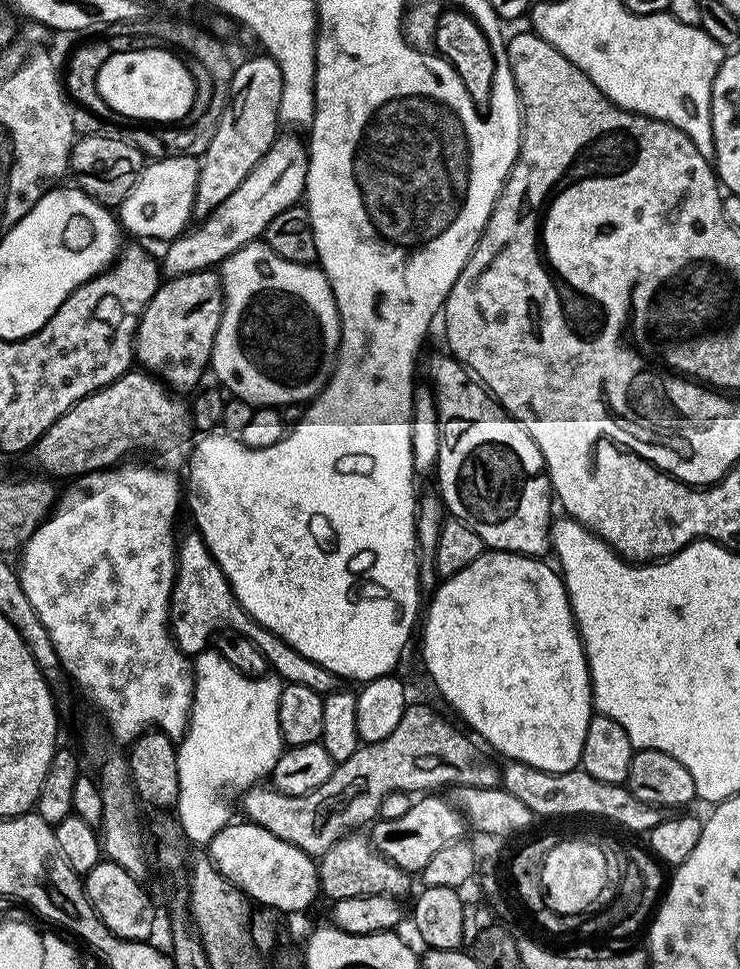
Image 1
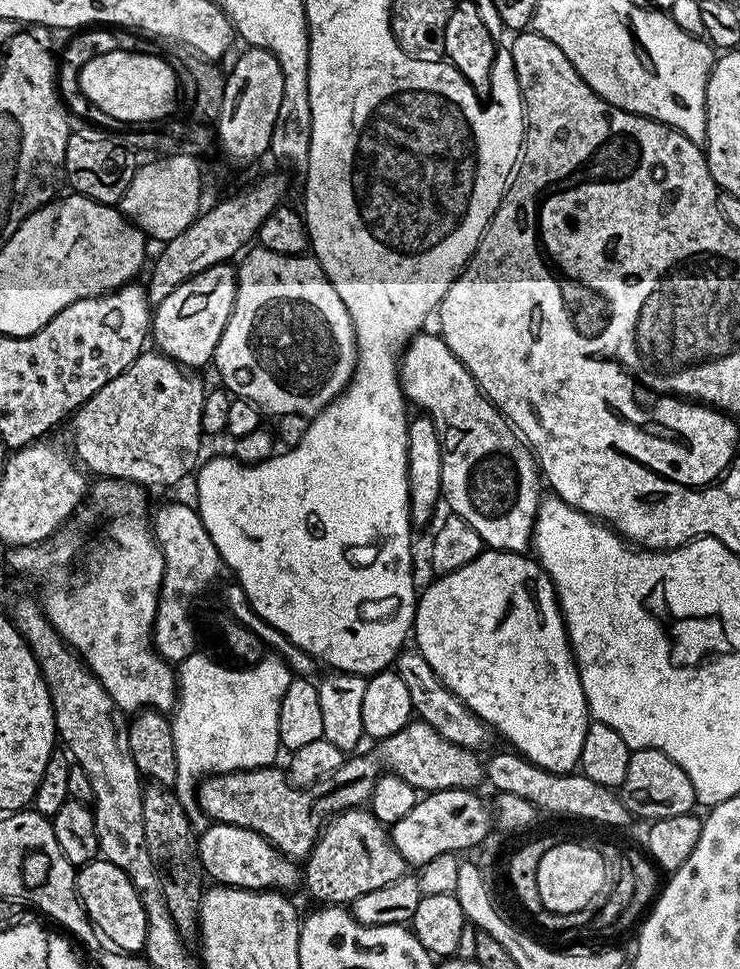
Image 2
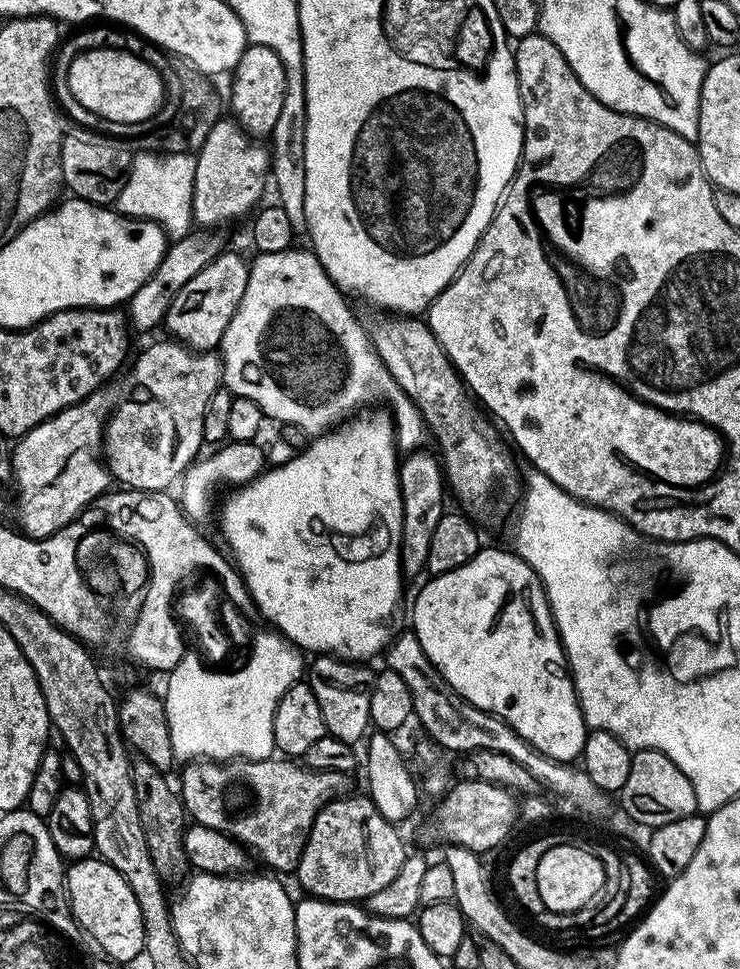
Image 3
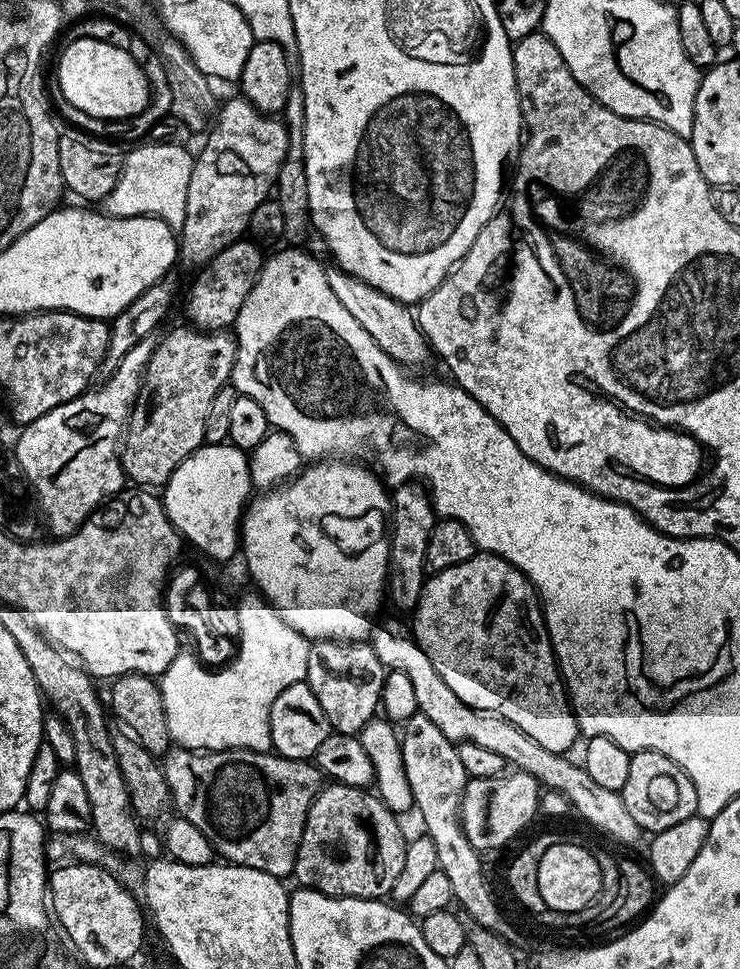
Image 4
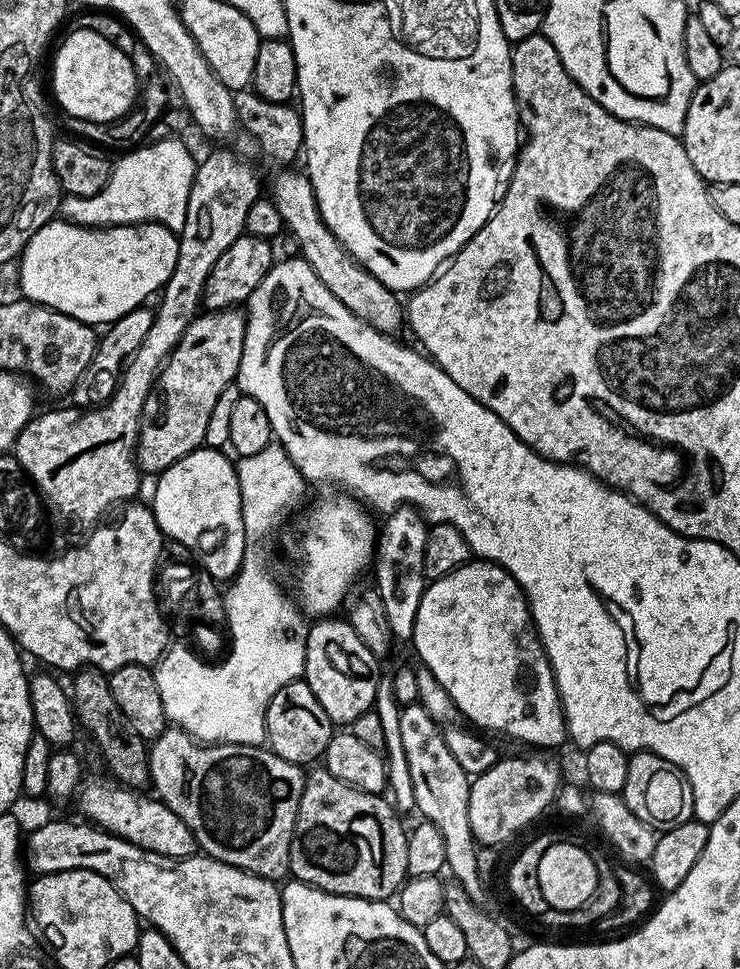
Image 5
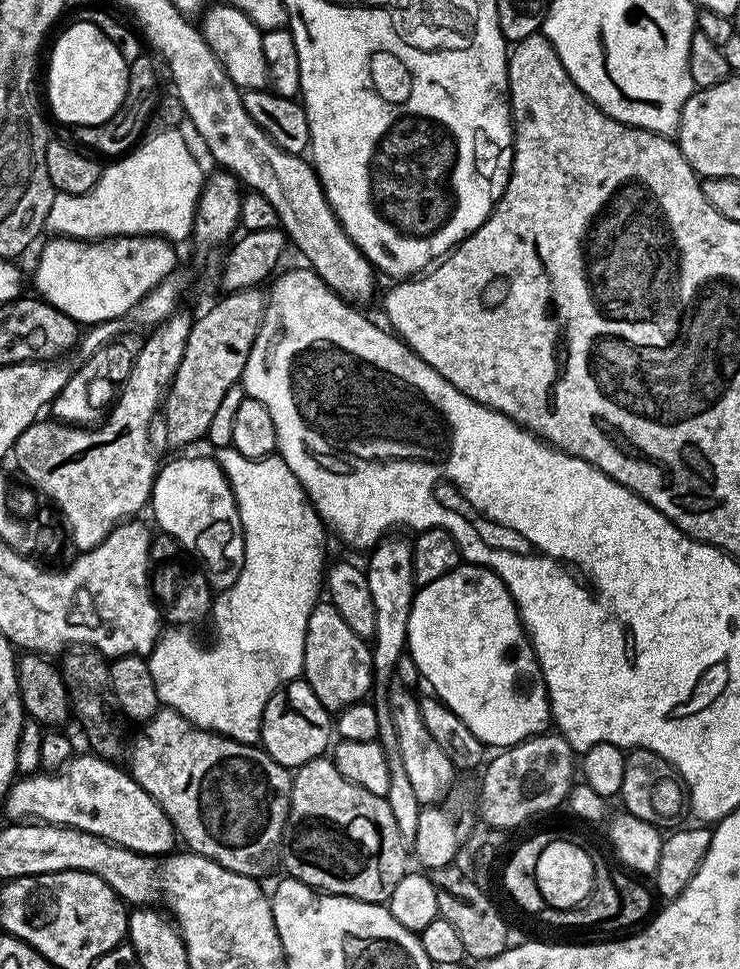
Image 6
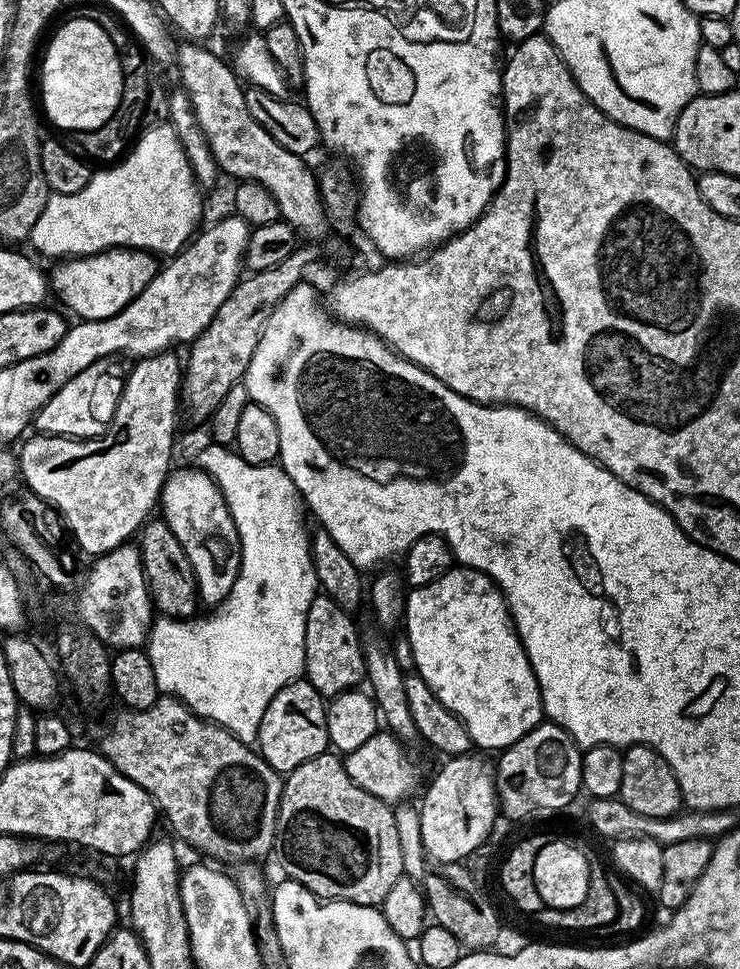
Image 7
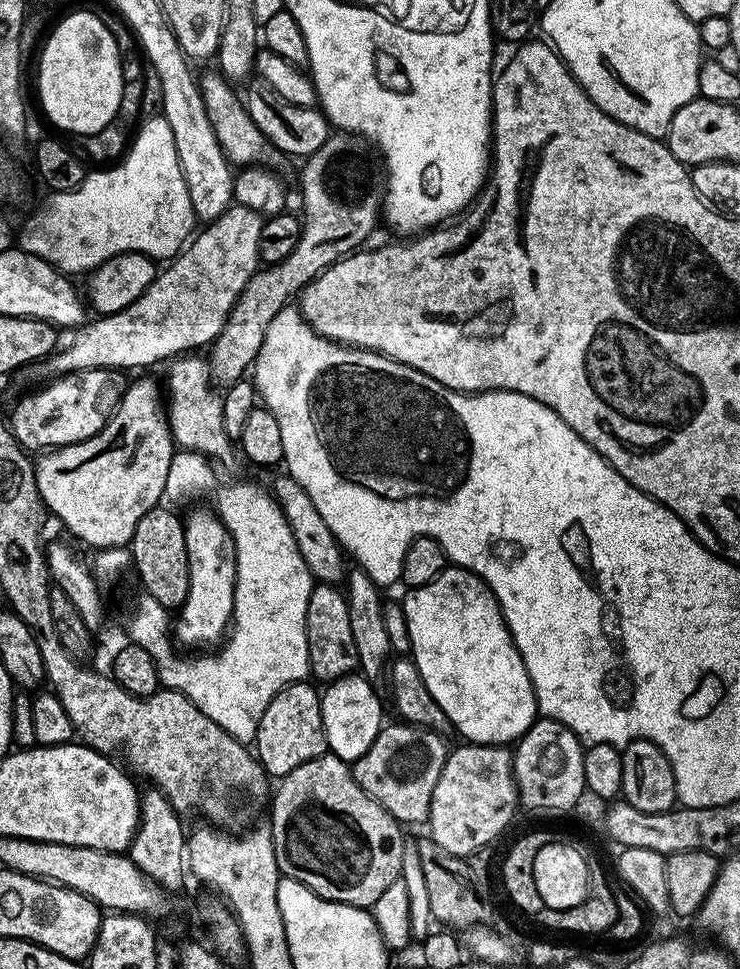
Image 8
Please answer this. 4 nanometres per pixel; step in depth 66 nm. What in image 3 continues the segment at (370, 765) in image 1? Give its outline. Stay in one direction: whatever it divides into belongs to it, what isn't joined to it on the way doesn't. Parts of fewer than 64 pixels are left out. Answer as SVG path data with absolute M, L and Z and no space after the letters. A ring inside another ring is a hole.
M200 758L183 768L178 791L185 813L195 823L240 841L277 873L295 873L316 815L330 801L353 791L345 773L317 772L292 758L227 762Z

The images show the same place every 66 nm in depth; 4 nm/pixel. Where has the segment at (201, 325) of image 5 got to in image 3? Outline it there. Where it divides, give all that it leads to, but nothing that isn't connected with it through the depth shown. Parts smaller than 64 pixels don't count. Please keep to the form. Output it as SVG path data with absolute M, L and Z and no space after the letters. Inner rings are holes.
M175 338L167 339L141 350L104 429L102 459L111 479L128 490L171 489L192 467L205 447L202 418L206 406L224 379L224 362L215 351L197 352Z

